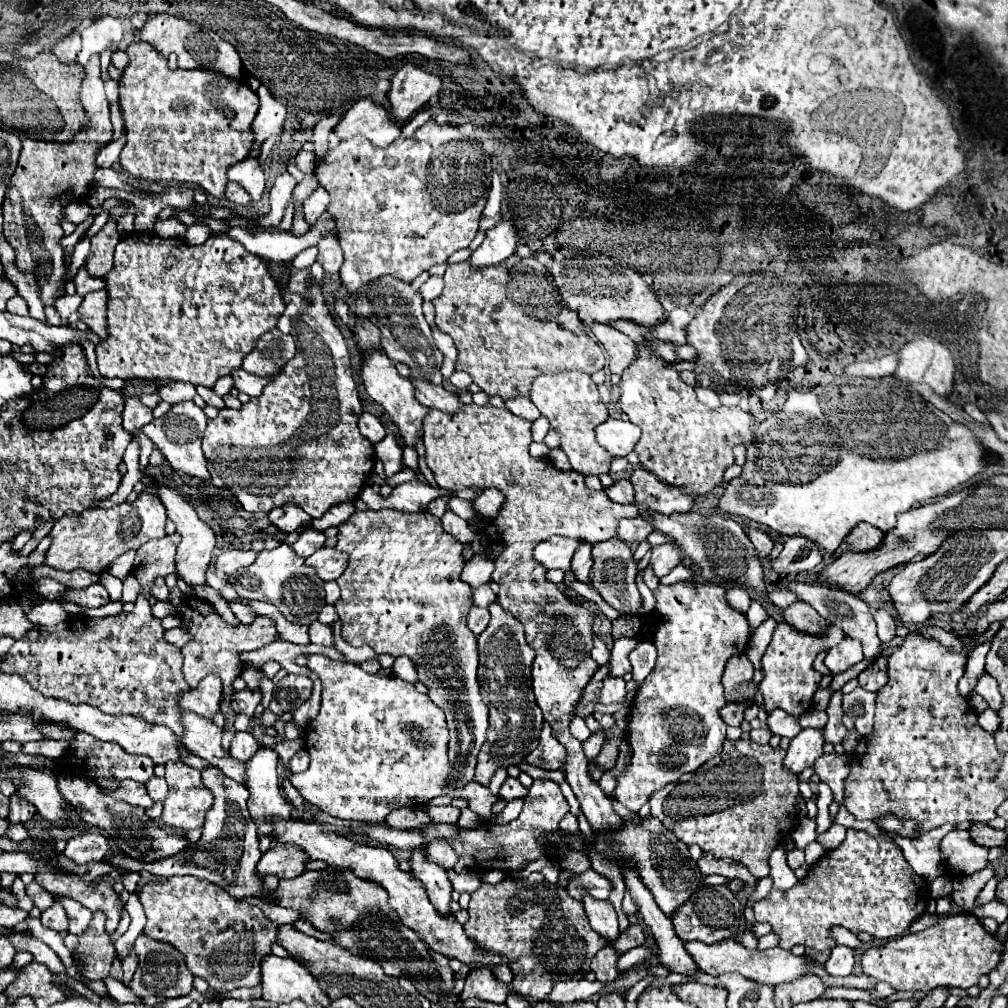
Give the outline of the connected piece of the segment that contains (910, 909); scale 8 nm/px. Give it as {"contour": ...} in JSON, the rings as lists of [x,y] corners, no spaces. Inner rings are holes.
{"contour":[[[848,830],[844,842],[824,854],[794,888],[772,890],[756,902],[754,916],[758,922],[772,924],[772,930],[780,936],[780,948],[804,944],[822,952],[834,946],[828,936],[830,926],[844,926],[854,934],[868,932],[880,940],[902,936],[926,912],[928,892],[928,882],[912,870],[890,838],[872,838],[866,832]]]}

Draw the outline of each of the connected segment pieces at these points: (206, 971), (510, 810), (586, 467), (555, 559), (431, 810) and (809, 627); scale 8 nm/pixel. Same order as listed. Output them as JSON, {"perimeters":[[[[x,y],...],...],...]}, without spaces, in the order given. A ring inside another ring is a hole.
{"perimeters":[[[[174,876],[168,880],[156,878],[140,888],[138,898],[148,918],[144,934],[152,936],[154,940],[170,942],[174,948],[178,948],[186,958],[188,970],[194,976],[204,978],[212,990],[228,992],[260,984],[260,956],[270,954],[270,946],[276,942],[276,924],[272,924],[260,908],[244,900],[236,900],[220,886],[208,884],[206,880],[196,880],[192,876]]],[[[514,798],[514,800],[510,800],[510,802],[506,804],[506,808],[502,810],[502,814],[498,814],[498,816],[494,818],[494,822],[506,824],[506,822],[518,818],[518,814],[520,814],[520,810],[522,810],[522,804],[524,804],[524,798]]],[[[562,372],[562,374],[540,374],[532,384],[530,400],[550,420],[550,426],[560,434],[560,448],[568,454],[570,464],[580,474],[604,474],[612,456],[594,438],[594,426],[608,418],[606,406],[600,402],[598,388],[588,374]],[[590,418],[590,420],[586,420]],[[594,418],[594,420],[592,420]]],[[[552,536],[550,540],[540,542],[534,548],[534,560],[540,562],[544,568],[560,568],[562,572],[572,570],[572,554],[578,546],[578,540],[564,538],[564,536]]],[[[428,806],[426,814],[432,818],[432,822],[446,822],[446,824],[454,824],[460,816],[460,810],[454,806]]],[[[794,602],[788,608],[784,608],[782,618],[796,630],[808,634],[824,634],[824,630],[828,628],[828,622],[810,604],[804,602]]]]}

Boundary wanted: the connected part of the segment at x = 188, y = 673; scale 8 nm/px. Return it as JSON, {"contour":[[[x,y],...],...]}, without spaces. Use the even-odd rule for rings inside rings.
{"contour":[[[196,596],[184,598],[182,604],[176,608],[178,616],[182,620],[180,628],[184,628],[186,632],[190,632],[192,640],[182,648],[182,656],[184,656],[184,666],[182,666],[182,674],[184,680],[190,684],[190,688],[196,688],[198,682],[202,678],[206,678],[208,674],[216,674],[222,678],[222,714],[224,714],[226,731],[223,732],[222,746],[225,750],[230,749],[230,740],[234,734],[234,718],[236,712],[232,710],[232,696],[234,696],[234,688],[232,682],[242,674],[242,666],[246,668],[246,664],[242,662],[240,654],[248,652],[248,650],[258,650],[274,640],[280,638],[276,624],[272,618],[268,616],[256,616],[252,624],[228,624],[222,620],[222,616],[216,612],[214,604],[210,602],[202,602]]]}

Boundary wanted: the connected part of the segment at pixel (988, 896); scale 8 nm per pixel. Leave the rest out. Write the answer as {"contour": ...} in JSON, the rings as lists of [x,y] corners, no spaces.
{"contour":[[[992,878],[982,890],[980,890],[980,894],[976,896],[976,900],[974,900],[974,904],[976,906],[984,906],[984,904],[988,904],[990,900],[994,900],[994,890],[996,890],[996,884],[998,884],[998,880],[996,878]]]}

